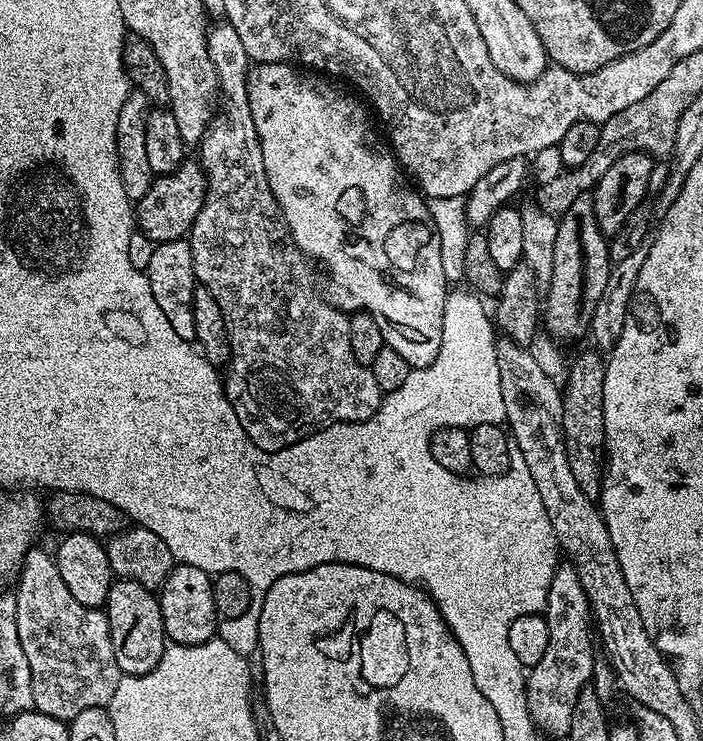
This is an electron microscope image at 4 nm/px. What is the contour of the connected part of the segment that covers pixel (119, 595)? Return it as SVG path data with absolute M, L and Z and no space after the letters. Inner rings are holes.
M113 579L106 605L110 642L114 646L114 658L121 673L126 676L150 674L162 658L166 647L162 610L157 593L142 586L142 582Z

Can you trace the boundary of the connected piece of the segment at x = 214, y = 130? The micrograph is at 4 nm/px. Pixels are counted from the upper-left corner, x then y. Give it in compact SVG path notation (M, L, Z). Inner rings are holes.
M227 22L221 24L213 23L208 30L208 53L210 62L214 62L216 79L218 81L218 92L224 95L224 113L217 115L209 123L202 139L199 141L200 157L198 163L204 170L204 175L208 177L208 193L204 199L202 210L194 222L190 233L190 243L192 246L192 257L194 258L194 274L199 287L210 290L214 294L214 302L222 306L222 318L226 318L226 330L228 331L228 351L230 353L226 371L222 376L224 385L224 395L234 406L234 410L240 419L242 430L257 444L262 450L276 452L279 448L289 448L302 438L306 438L311 432L318 432L321 428L327 428L330 424L352 424L356 420L370 418L380 409L382 393L375 381L371 367L362 365L354 358L354 353L350 350L350 322L349 313L341 312L331 302L329 302L316 289L316 280L312 277L313 265L307 256L301 252L300 247L292 241L292 235L288 233L288 223L284 221L282 210L270 190L270 182L266 178L266 162L262 158L262 146L258 138L258 130L254 126L254 118L248 105L248 73L250 71L250 61L246 54L246 46L242 46L242 38L238 38L238 30Z

